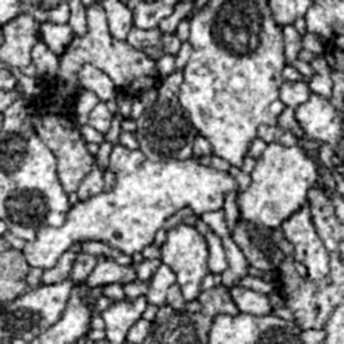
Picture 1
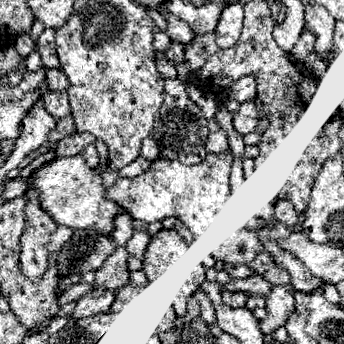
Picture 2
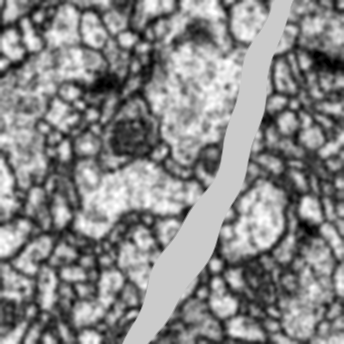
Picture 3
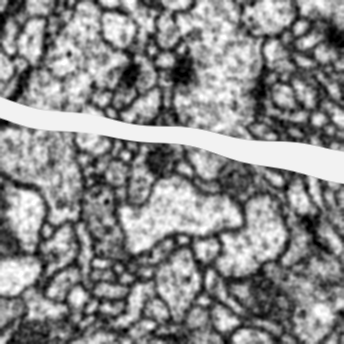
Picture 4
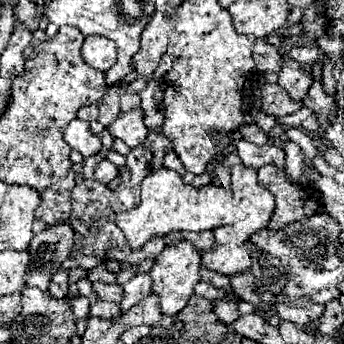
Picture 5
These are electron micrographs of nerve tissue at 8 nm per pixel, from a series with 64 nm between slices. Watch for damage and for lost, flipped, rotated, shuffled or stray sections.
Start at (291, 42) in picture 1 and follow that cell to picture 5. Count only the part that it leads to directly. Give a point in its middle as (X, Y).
(268, 59)

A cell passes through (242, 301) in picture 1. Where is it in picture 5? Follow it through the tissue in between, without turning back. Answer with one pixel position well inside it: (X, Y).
(253, 327)

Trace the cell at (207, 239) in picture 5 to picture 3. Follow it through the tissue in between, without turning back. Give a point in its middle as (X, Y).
(167, 228)

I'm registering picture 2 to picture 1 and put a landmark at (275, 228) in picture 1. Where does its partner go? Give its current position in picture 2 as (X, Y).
(68, 226)

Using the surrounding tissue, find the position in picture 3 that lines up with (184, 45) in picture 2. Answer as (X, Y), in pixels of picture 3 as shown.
(128, 46)

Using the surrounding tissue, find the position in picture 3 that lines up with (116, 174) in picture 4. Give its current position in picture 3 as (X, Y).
(84, 148)

